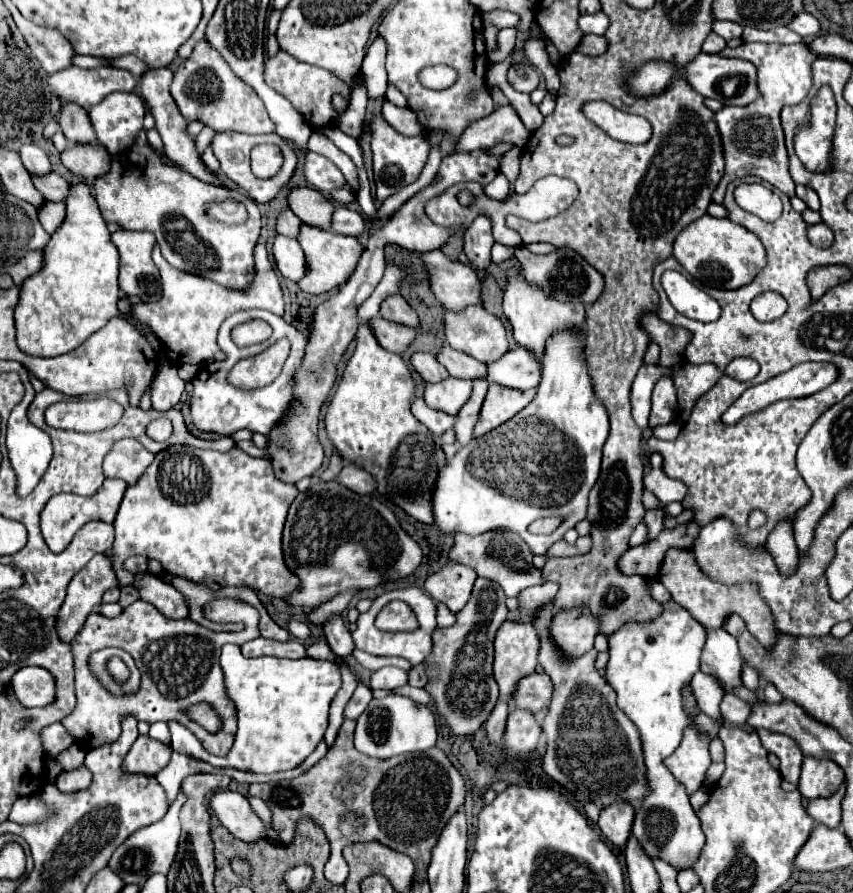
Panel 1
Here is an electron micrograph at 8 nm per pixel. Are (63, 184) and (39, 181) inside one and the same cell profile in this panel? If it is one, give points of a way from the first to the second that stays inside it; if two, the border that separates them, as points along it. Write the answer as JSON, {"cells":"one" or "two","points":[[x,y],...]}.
{"cells":"one","points":[[51,181]]}

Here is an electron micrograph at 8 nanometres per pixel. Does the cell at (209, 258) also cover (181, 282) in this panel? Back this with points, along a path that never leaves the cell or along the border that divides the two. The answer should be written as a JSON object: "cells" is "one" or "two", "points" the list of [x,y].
{"cells":"two","points":[[160,249],[165,261],[175,269],[180,269],[197,277],[204,277],[204,280],[211,280],[214,281],[214,284],[234,290]]}

